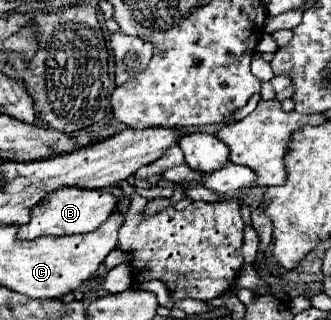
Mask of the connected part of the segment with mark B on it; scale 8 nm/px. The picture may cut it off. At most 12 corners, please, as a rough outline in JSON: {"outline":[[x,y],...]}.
{"outline":[[61,188],[19,238],[93,232],[117,212],[109,190]]}

